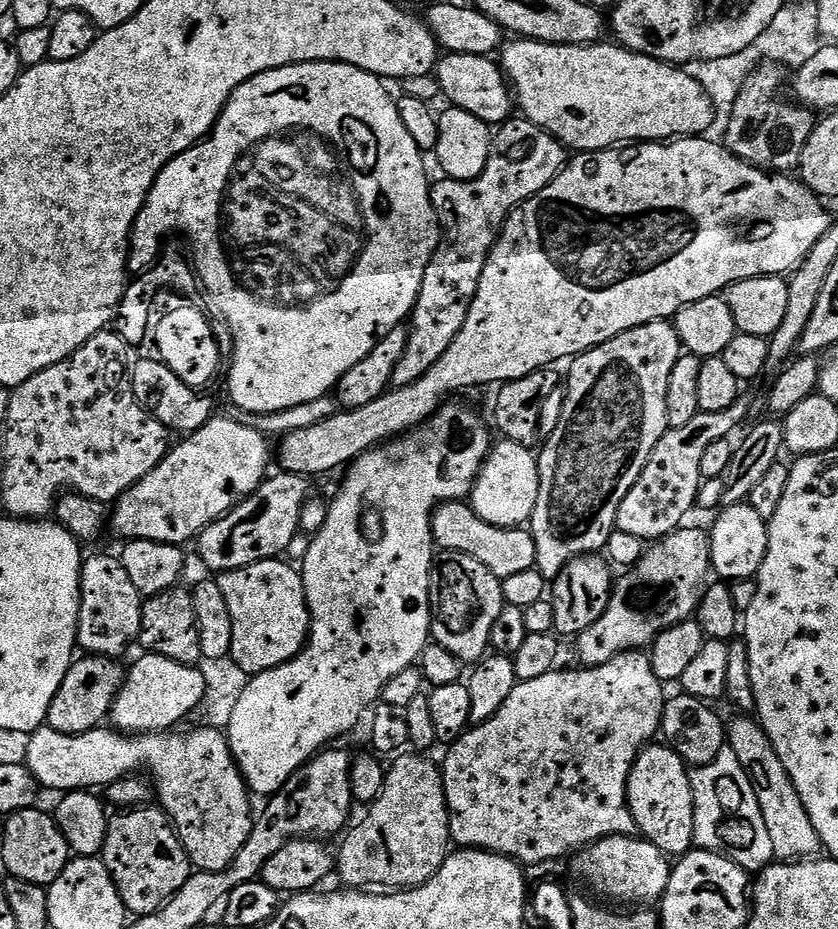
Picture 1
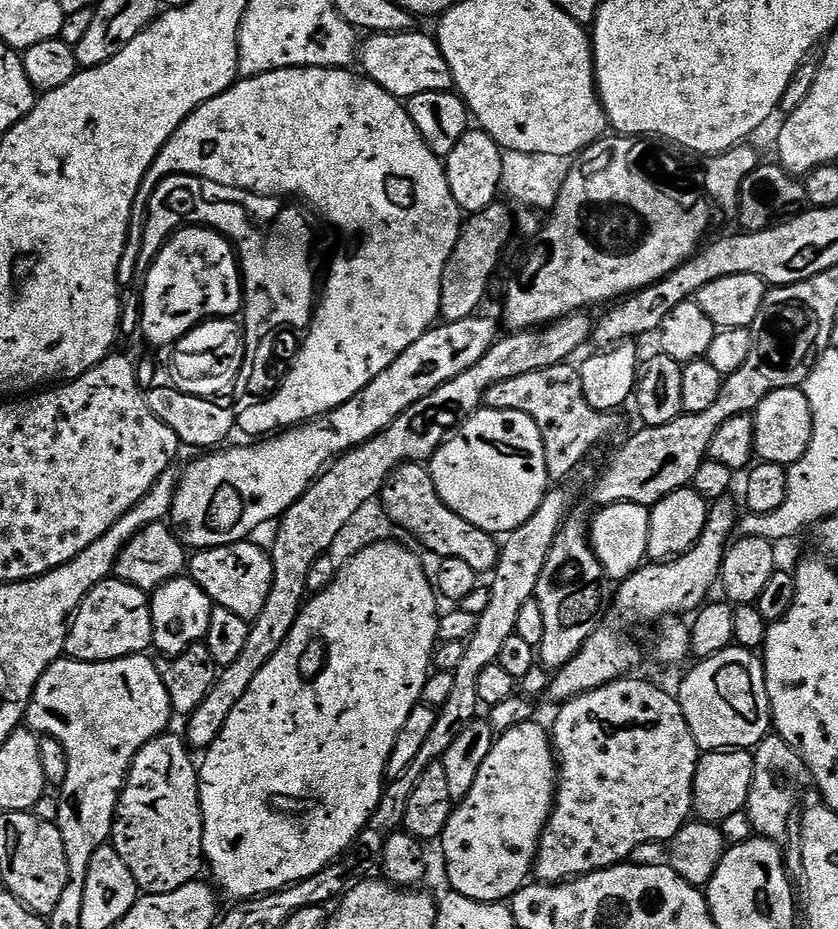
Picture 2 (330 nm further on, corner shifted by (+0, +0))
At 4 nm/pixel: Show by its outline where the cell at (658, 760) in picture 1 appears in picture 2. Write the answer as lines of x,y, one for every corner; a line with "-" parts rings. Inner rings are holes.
621,678
602,686
593,692
584,692
574,696
563,705
564,708
556,716
556,725
551,725
552,746
558,761
558,783
556,786
556,803
552,805
552,817
548,820
544,833
540,835
540,848
536,852
534,876
537,881
546,884
558,884
577,876
589,876
603,868
612,868
623,864
639,844
648,844
651,840
670,842
678,834
684,824
689,823
693,815
692,787
694,786
696,764
701,758
701,750
694,742
694,734
690,734
690,726
680,709
679,699
668,692
663,692
656,684
647,684
644,680

